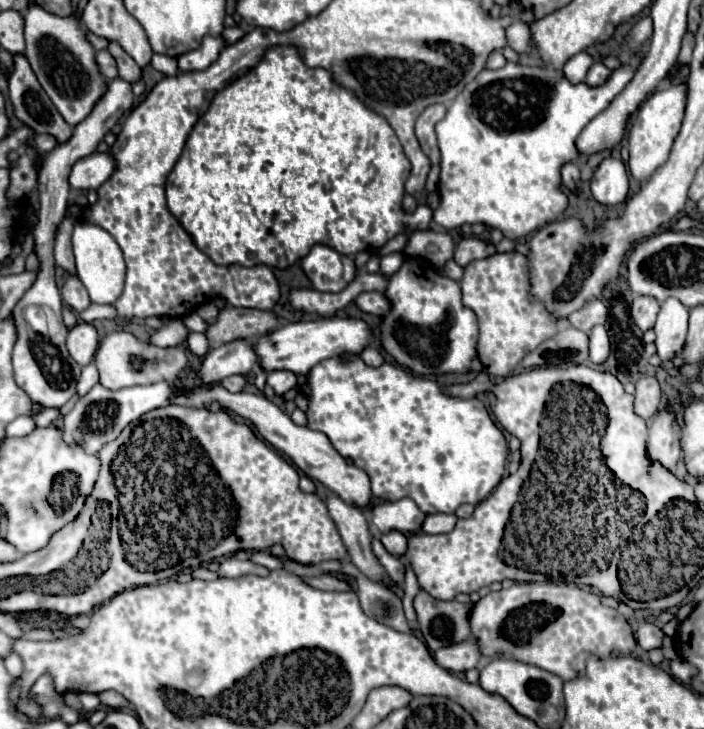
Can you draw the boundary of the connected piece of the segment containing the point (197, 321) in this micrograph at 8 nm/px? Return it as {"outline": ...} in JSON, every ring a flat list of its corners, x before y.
{"outline":[[197,313,186,316,183,322,186,327,193,332,204,333,208,328,208,324]]}

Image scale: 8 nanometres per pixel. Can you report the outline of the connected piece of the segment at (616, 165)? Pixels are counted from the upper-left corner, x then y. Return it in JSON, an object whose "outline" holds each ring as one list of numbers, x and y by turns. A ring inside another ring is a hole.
{"outline":[[608,156,602,160,602,164,596,168,592,176,592,194,600,204,622,204,628,196,630,184,628,184,628,172,620,158]]}

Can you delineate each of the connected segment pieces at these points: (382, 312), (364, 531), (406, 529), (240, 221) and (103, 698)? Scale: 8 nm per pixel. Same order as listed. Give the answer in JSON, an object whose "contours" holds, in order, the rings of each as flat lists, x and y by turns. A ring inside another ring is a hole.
{"contours":[[[362,292,356,298,356,304,368,312,368,314,376,314,376,316,386,316,390,312,390,300,386,298,386,294,382,292]],[[332,492,326,494,326,506,330,518,334,520,348,548,354,566,358,566,360,572,364,572,368,578,370,574,378,574,382,566,378,566,378,562,374,562,374,554,370,554,370,528,360,508,346,504,342,498,338,498]],[[402,498,398,502,382,502,374,508,374,526,382,534,386,530,402,530,404,534,414,534,422,528,424,518,426,514,410,498]],[[274,46,270,48,264,58,260,60,254,70,238,78,234,84,226,86,220,90,208,112,196,122,184,152,176,166,172,168,168,182,166,182,166,198,170,212,180,220,180,224,188,230,196,246,208,254,216,264,242,264,242,266,256,266,256,264,266,264,266,266,276,266,276,268,288,268,296,262,300,262,314,244,328,244,340,254,358,254,358,252,368,252,368,250,378,250,382,248,390,238,396,236,396,232,408,230,430,230,433,211,427,204,420,204,416,210,408,214,402,210,402,196,404,196,404,182,410,176,410,160,406,158,402,144,396,136,396,132,390,128,390,124,380,116,374,114,368,106,362,106,350,90,342,90,326,70,314,70,304,66,298,50,294,46]],[[106,690,106,692,102,692,98,698,100,698,100,702,102,702,104,706,114,708,114,710,128,706,126,698,122,698,122,694,118,694,118,692,114,692,114,690]]]}

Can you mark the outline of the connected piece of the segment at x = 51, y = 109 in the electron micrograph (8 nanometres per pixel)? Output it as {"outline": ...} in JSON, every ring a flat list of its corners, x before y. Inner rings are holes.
{"outline":[[14,56,14,72,10,76,10,100,16,108,16,118,24,122,28,128,32,128,36,134,52,134,58,140,58,144,64,144,72,136,72,128,64,122,56,106,50,102,48,94,42,90,40,82,34,78,34,72,30,70,30,64,24,56]]}

